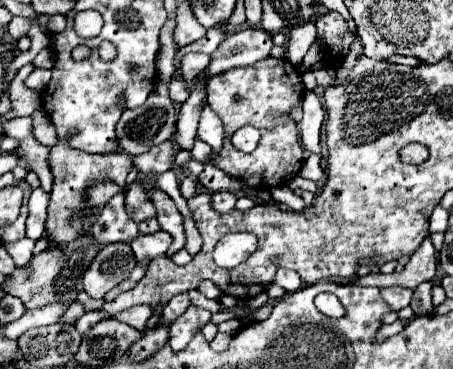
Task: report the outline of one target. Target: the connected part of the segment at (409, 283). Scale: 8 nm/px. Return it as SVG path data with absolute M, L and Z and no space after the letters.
M430 235L424 237L422 245L418 247L418 251L412 255L410 263L404 267L402 273L390 273L390 275L382 275L382 273L368 273L364 277L356 277L352 283L354 285L364 285L364 287L390 287L390 285L402 285L402 287L410 287L416 289L420 283L430 281L434 277L436 271L436 251L432 247Z

